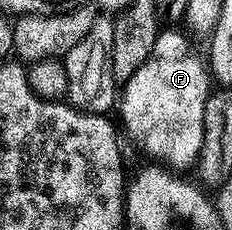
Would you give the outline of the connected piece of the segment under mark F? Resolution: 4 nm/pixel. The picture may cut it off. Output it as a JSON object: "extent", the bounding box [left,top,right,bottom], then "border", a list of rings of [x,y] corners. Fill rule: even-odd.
{"extent":[120,30,212,173],"border":[[[159,30],[156,37],[156,45],[152,45],[152,53],[136,73],[121,88],[120,111],[122,107],[122,123],[130,134],[129,142],[139,152],[147,155],[147,160],[161,165],[174,173],[186,173],[193,168],[198,161],[200,145],[204,141],[204,113],[206,99],[212,94],[211,76],[208,67],[190,52],[191,40],[181,30]]]}

